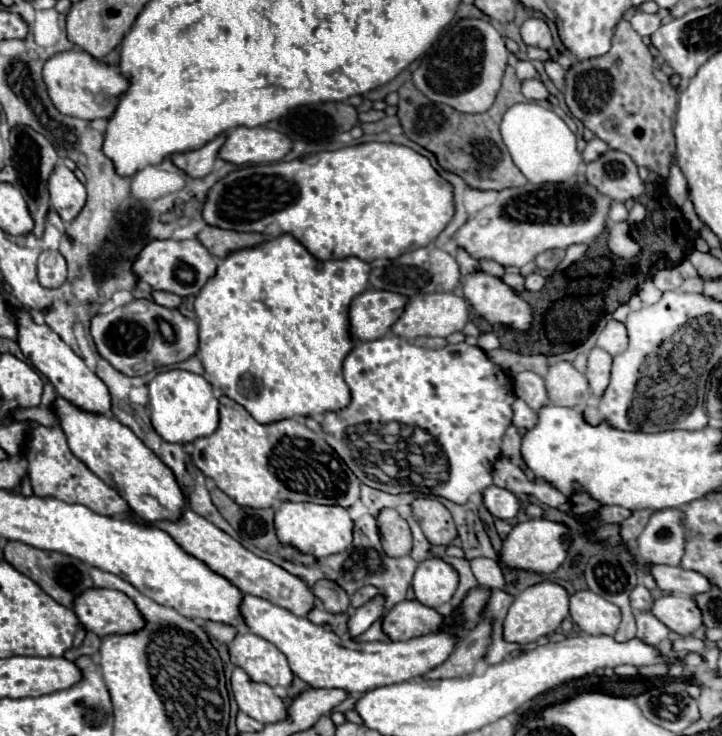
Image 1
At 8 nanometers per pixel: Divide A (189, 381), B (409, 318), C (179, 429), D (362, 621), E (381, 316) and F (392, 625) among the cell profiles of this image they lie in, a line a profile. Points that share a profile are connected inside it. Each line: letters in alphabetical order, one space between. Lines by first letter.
A C
B
D
E
F

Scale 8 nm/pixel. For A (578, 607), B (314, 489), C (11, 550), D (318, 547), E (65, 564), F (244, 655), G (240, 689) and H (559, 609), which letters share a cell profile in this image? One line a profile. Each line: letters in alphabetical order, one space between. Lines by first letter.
A
B
C E
D
F
G
H

